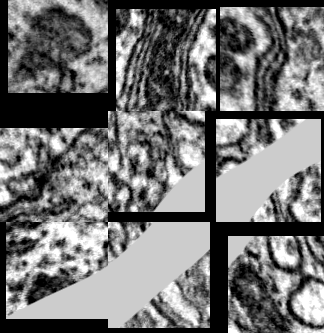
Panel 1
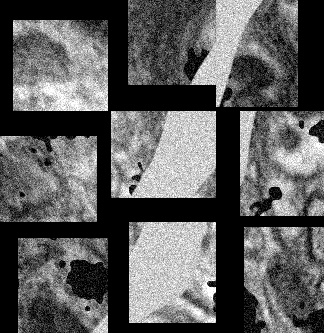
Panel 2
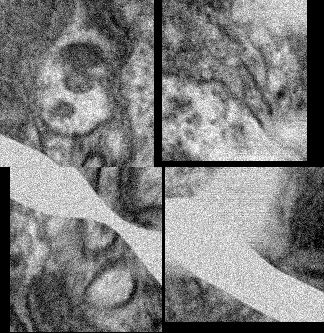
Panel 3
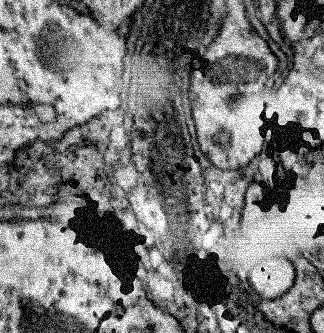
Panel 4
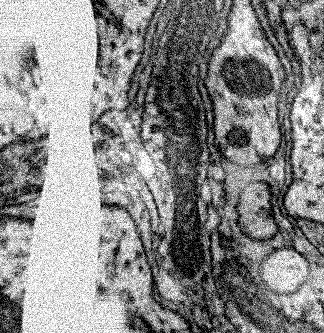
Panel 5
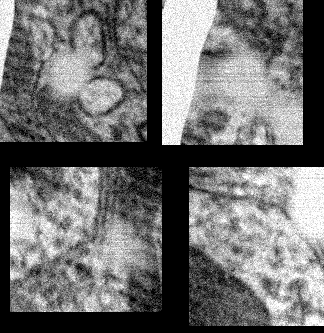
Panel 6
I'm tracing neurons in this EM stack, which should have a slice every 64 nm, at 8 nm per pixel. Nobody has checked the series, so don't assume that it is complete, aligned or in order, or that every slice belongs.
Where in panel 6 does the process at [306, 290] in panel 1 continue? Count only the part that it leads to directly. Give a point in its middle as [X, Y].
[98, 96]

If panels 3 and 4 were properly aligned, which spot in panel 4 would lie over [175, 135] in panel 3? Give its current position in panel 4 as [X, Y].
[49, 296]

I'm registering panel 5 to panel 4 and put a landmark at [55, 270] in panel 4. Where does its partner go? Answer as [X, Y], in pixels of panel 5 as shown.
[5, 264]

